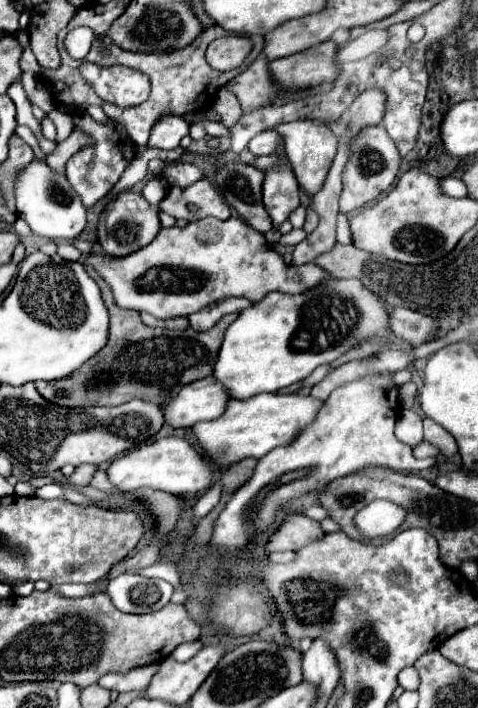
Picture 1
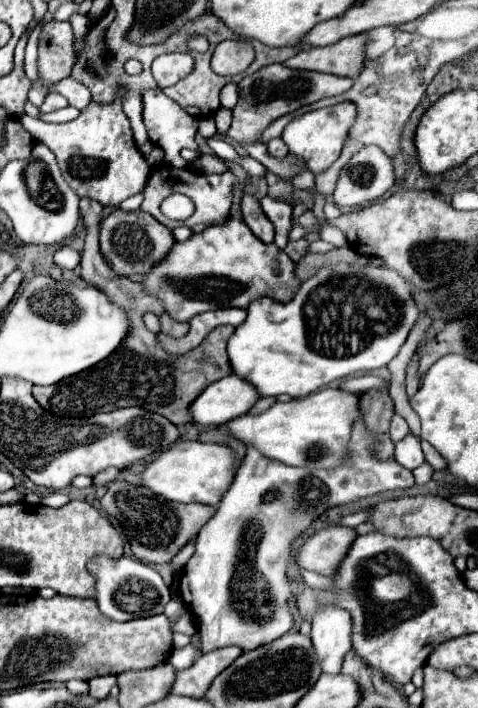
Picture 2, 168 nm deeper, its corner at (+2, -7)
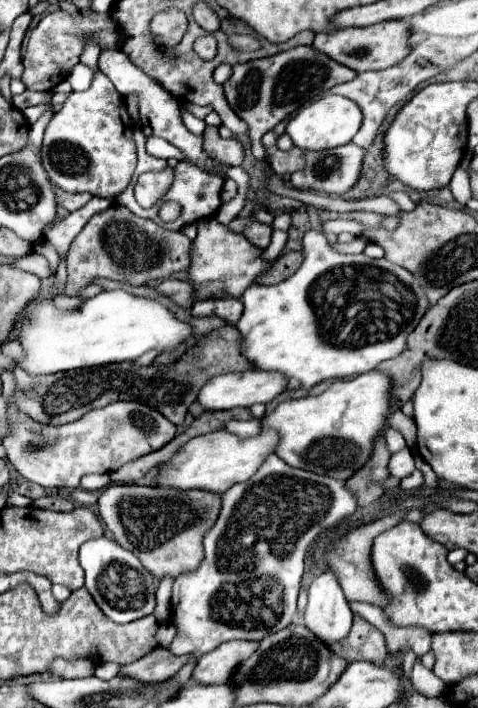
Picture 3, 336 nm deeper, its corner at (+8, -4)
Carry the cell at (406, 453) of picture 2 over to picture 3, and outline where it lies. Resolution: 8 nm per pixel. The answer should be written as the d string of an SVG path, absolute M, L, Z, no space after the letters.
M404 447L402 451L394 453L394 455L390 457L388 469L390 469L390 475L394 475L394 477L398 477L398 479L408 477L408 475L416 469L416 467L414 467L414 457L412 457L410 449Z

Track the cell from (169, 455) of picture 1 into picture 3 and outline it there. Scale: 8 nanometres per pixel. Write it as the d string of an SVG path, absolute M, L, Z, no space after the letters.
M226 429L206 433L190 439L180 451L156 473L156 485L174 487L174 489L200 489L208 493L224 493L234 483L250 479L256 469L262 465L268 453L274 453L274 445L278 443L278 435L274 431L262 429L258 437L240 439L228 433Z

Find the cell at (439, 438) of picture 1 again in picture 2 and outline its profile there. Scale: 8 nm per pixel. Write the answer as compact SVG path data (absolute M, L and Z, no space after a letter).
M422 440L422 450L424 450L424 456L426 456L426 462L434 468L434 470L442 470L442 468L446 468L446 462L444 462L444 458L426 442L426 440Z

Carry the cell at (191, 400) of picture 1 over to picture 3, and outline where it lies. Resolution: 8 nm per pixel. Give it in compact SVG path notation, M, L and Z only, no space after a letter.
M248 369L242 373L226 373L212 377L198 395L198 403L204 411L222 411L222 409L234 409L234 407L252 407L256 403L270 403L276 395L280 395L286 389L286 381L282 379L282 373L268 373L268 371L256 371Z

